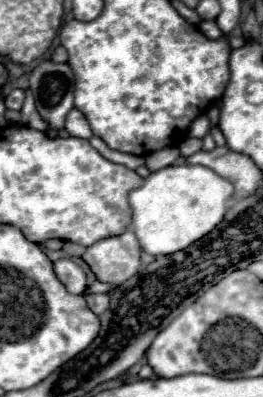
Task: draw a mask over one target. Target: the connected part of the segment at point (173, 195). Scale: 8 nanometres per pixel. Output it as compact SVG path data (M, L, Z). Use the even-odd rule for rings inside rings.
M176 164L152 172L146 182L130 192L132 226L144 252L166 256L188 248L192 242L210 234L228 212L228 200L234 196L234 186L226 178L204 166Z

